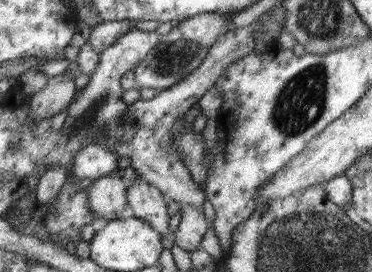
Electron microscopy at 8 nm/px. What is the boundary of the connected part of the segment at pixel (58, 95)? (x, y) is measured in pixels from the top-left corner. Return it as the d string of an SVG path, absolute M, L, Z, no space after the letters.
M62 74L49 77L47 86L32 95L32 100L29 102L28 120L44 120L67 109L73 101L75 91L71 75Z

